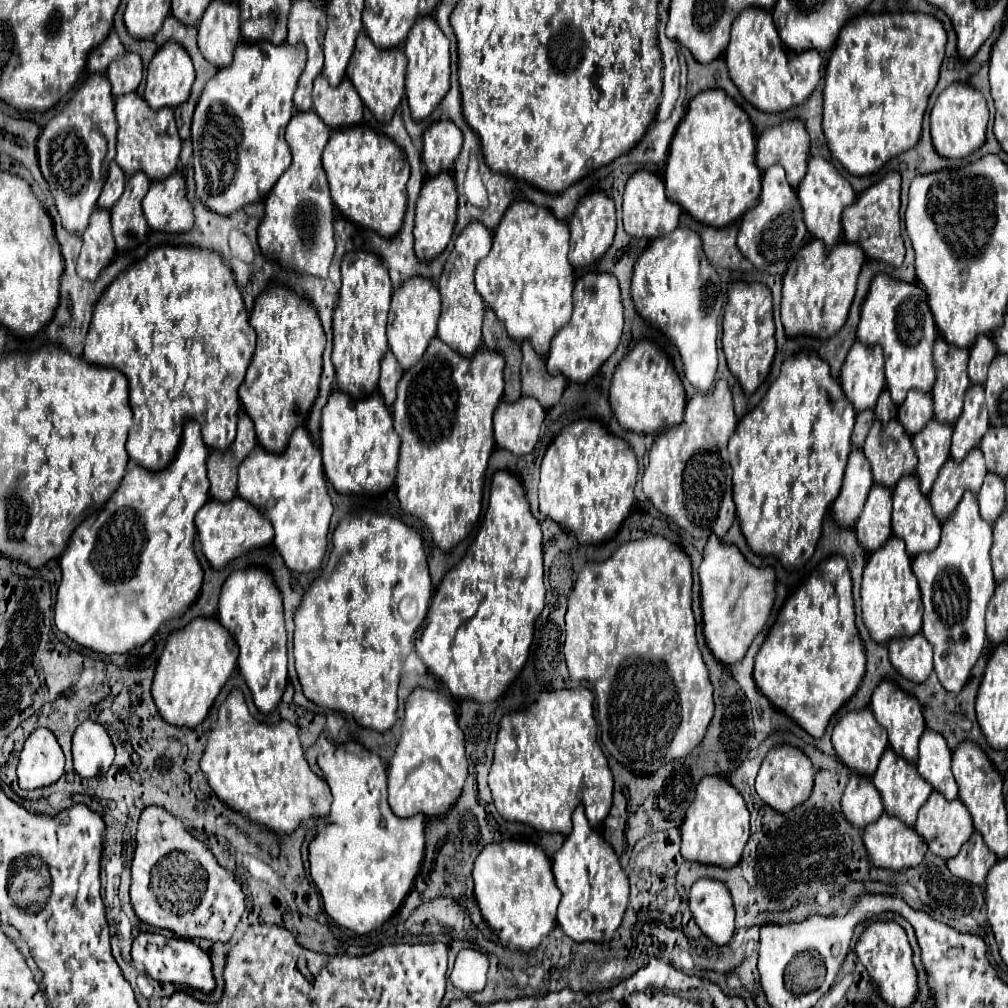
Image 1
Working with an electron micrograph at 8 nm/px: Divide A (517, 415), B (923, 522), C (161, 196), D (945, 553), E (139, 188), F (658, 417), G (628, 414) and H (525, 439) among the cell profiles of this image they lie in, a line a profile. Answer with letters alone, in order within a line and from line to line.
A H
B
C
D
E
F G

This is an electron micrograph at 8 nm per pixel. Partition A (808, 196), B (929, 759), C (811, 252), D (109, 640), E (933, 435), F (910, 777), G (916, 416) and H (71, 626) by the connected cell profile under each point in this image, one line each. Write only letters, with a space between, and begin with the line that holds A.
A
B
C
D H
E
F
G

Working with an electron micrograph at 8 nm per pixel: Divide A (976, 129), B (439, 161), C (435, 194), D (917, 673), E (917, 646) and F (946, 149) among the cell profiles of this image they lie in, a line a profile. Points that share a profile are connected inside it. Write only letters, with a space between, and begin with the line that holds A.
A F
B
C
D E

